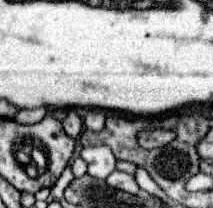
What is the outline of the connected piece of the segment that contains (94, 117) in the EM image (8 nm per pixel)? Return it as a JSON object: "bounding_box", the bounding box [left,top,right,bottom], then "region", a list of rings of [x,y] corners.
{"bounding_box":[84,110,106,132],"region":[[[88,110],[86,118],[84,118],[86,130],[92,130],[92,132],[102,130],[104,128],[104,116],[106,116],[104,110]]]}

